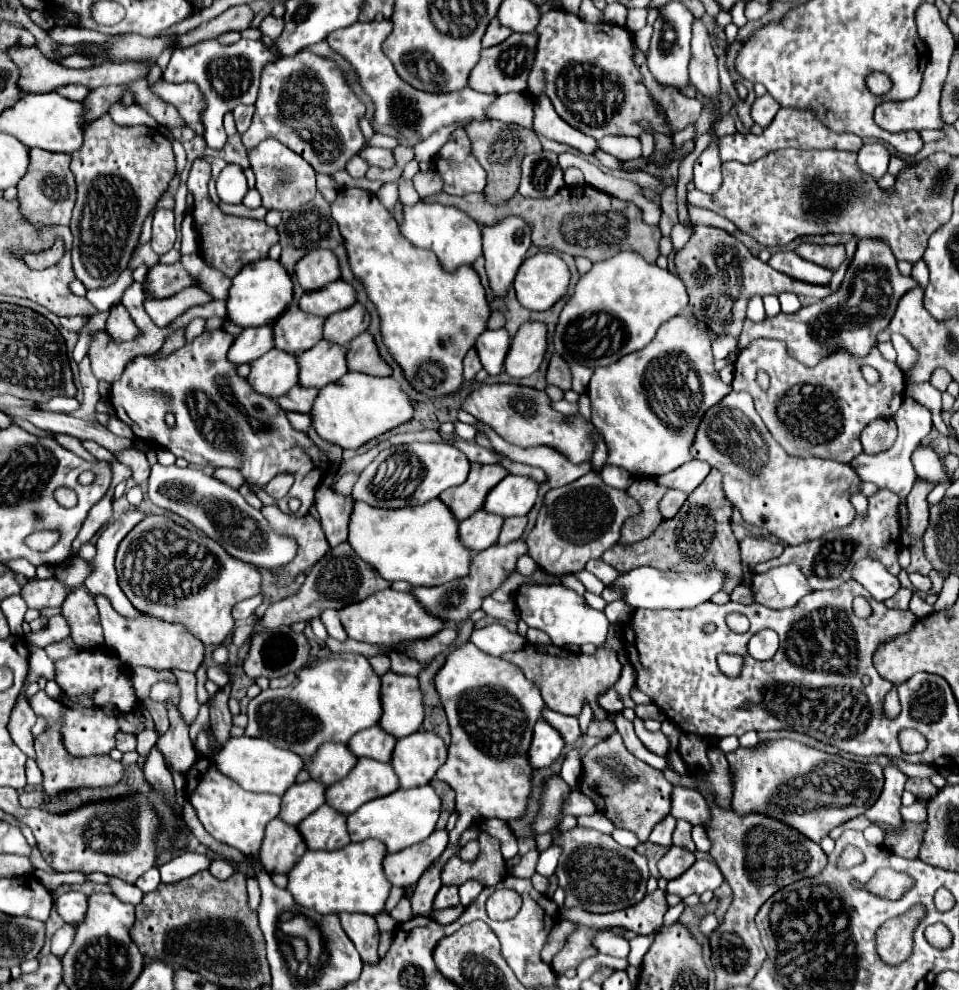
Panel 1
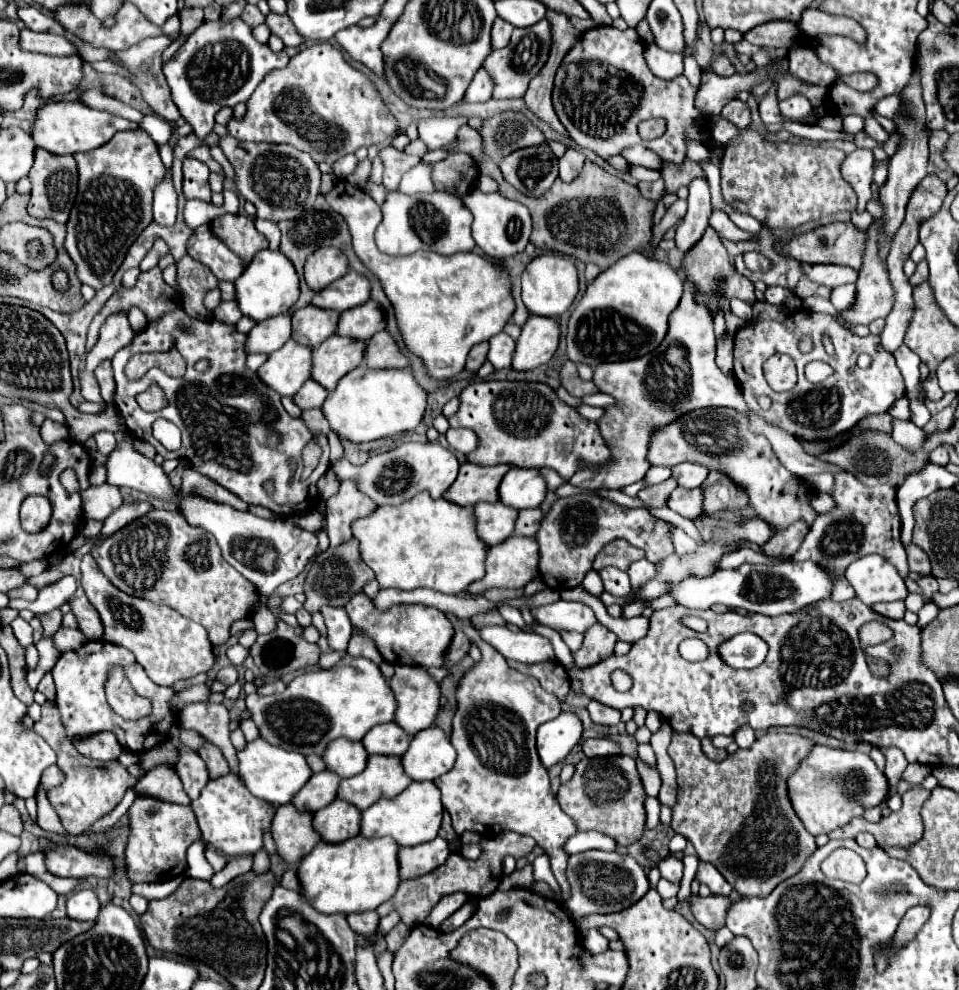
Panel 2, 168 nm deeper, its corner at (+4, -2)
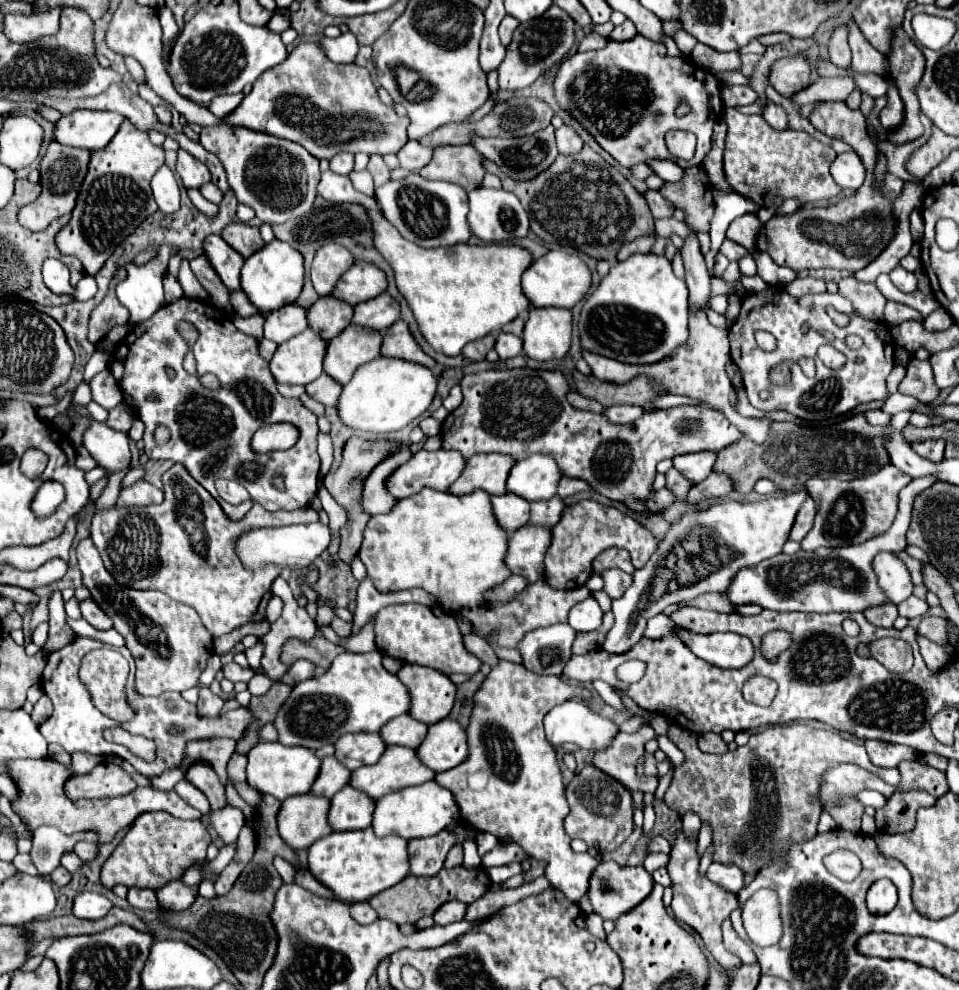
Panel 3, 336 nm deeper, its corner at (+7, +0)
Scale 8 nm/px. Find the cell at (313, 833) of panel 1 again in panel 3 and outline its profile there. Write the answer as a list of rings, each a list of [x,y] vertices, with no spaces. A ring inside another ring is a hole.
[[[346,785],[330,799],[328,823],[334,831],[366,829],[372,823],[372,811],[374,801],[366,793]]]

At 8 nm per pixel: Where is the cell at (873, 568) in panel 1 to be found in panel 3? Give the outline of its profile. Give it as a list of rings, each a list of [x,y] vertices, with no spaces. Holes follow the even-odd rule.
[[[881,552],[874,557],[872,569],[878,579],[878,587],[884,591],[888,601],[902,603],[912,595],[912,581],[906,565],[890,552]]]

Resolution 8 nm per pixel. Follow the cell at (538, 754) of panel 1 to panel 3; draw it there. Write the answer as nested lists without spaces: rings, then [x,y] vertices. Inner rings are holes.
[[[564,701],[544,717],[544,731],[546,741],[554,749],[564,743],[574,743],[578,747],[598,751],[608,747],[618,727],[612,721],[592,713],[584,703]]]

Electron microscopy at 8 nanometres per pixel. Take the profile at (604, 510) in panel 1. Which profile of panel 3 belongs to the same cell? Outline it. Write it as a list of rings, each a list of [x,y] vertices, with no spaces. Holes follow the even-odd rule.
[[[578,501],[574,505],[568,505],[562,511],[560,521],[550,531],[552,531],[552,543],[546,551],[544,565],[546,565],[546,581],[554,589],[582,587],[592,575],[592,559],[608,547],[620,547],[630,551],[636,569],[644,567],[660,547],[660,539],[650,529],[646,529],[638,519],[612,505],[602,505],[598,501]]]

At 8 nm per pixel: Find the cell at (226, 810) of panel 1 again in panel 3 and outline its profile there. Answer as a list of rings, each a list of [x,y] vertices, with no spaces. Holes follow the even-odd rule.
[[[226,803],[222,809],[208,813],[208,823],[214,827],[214,831],[220,835],[220,839],[226,845],[230,845],[230,843],[236,843],[240,829],[246,825],[246,817],[244,817],[242,809]]]

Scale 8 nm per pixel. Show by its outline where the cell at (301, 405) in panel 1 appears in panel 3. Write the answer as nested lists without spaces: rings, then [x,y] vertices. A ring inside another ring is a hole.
[[[322,373],[316,381],[312,381],[312,383],[308,383],[306,385],[306,393],[312,397],[312,399],[316,399],[316,401],[320,401],[322,405],[336,405],[336,401],[338,401],[338,395],[340,395],[340,385],[336,383],[336,381],[332,381],[326,373]]]

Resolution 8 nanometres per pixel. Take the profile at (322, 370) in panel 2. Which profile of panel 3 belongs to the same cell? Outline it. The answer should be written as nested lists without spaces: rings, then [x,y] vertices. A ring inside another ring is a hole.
[[[348,325],[342,333],[328,341],[324,355],[324,373],[328,373],[340,385],[348,383],[352,373],[380,355],[382,333]]]

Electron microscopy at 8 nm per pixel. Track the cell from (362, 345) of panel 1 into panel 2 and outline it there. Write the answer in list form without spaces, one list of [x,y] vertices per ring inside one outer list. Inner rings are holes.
[[[379,331],[367,341],[365,363],[371,369],[405,369],[405,367],[409,367],[409,359],[401,353],[397,341],[387,331]]]

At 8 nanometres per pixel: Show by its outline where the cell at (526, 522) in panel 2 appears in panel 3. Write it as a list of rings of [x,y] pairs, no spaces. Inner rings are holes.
[[[554,495],[548,501],[538,501],[530,505],[530,525],[540,527],[552,527],[556,525],[556,519],[560,519],[560,513],[564,509],[564,501]]]

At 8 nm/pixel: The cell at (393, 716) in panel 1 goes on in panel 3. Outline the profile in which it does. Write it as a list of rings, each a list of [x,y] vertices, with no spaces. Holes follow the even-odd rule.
[[[404,663],[396,677],[408,687],[410,711],[408,715],[424,725],[438,723],[448,717],[456,695],[456,685],[440,671],[424,665]]]

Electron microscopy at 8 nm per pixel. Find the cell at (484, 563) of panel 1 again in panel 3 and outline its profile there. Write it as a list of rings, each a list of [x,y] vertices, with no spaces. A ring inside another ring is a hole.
[[[524,525],[510,533],[504,565],[512,575],[522,575],[528,583],[544,575],[544,553],[548,549],[550,529]]]

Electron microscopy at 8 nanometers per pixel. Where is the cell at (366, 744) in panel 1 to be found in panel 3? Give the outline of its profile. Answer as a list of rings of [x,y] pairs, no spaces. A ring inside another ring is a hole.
[[[400,715],[388,721],[380,729],[380,737],[386,745],[402,745],[402,747],[416,749],[422,743],[422,739],[426,737],[426,731],[428,727],[424,727],[424,723],[414,721],[408,715]]]

